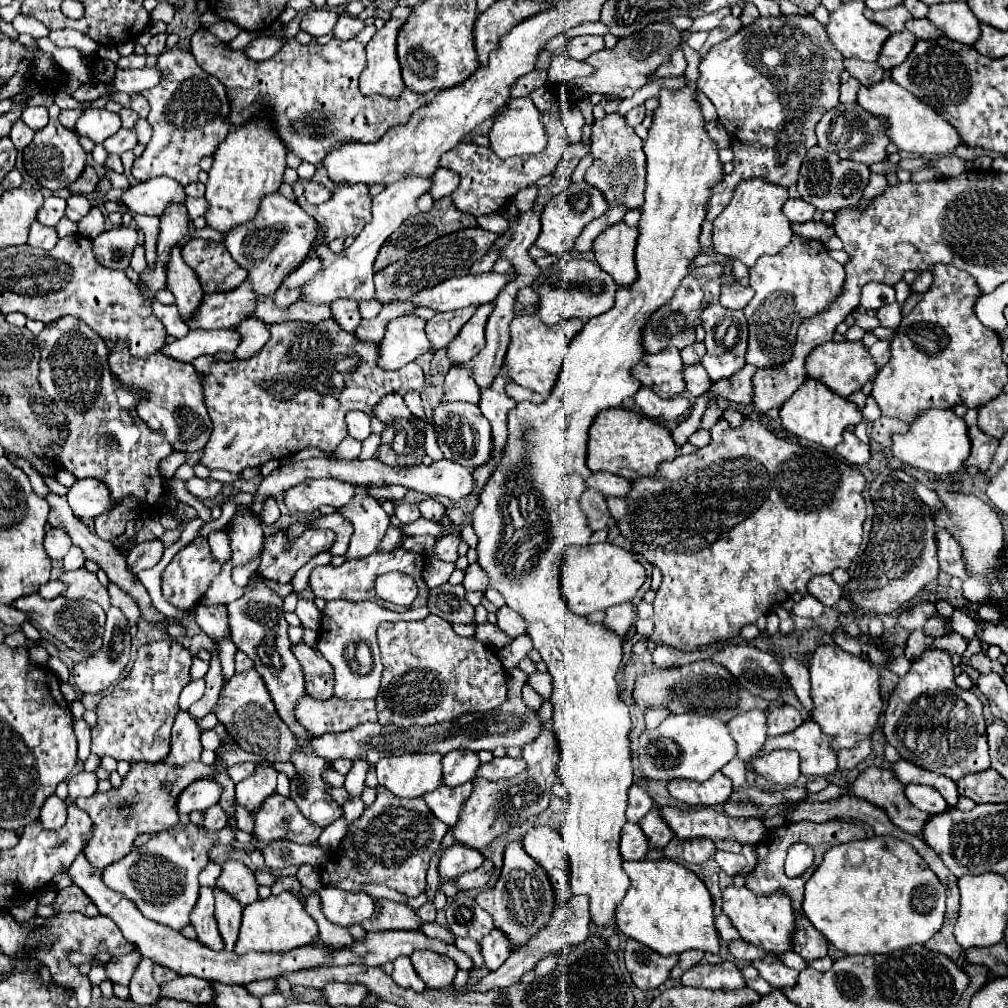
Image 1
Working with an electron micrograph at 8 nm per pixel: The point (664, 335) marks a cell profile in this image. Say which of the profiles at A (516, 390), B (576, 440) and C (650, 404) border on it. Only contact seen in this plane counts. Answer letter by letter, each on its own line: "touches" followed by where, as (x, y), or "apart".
A: apart
B: touches (658, 309)
C: apart

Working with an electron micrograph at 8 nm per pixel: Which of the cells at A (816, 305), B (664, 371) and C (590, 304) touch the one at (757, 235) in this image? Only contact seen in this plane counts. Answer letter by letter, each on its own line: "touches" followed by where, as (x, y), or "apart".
A: touches (772, 254)
B: apart
C: apart

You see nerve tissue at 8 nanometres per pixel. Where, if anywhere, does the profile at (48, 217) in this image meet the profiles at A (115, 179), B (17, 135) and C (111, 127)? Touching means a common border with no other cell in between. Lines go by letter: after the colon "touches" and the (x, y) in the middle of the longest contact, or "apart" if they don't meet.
A: apart
B: apart
C: apart

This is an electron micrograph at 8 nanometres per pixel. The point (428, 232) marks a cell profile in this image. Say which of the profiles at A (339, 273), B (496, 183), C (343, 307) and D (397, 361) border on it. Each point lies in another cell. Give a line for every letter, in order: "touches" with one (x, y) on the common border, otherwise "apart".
A: touches (388, 237)
B: touches (461, 210)
C: apart
D: apart

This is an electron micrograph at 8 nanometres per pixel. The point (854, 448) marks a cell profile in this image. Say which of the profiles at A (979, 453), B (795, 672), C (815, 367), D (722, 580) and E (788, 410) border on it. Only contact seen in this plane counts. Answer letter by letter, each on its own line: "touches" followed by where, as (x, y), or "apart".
A: apart
B: apart
C: apart
D: touches (845, 460)
E: touches (842, 441)

